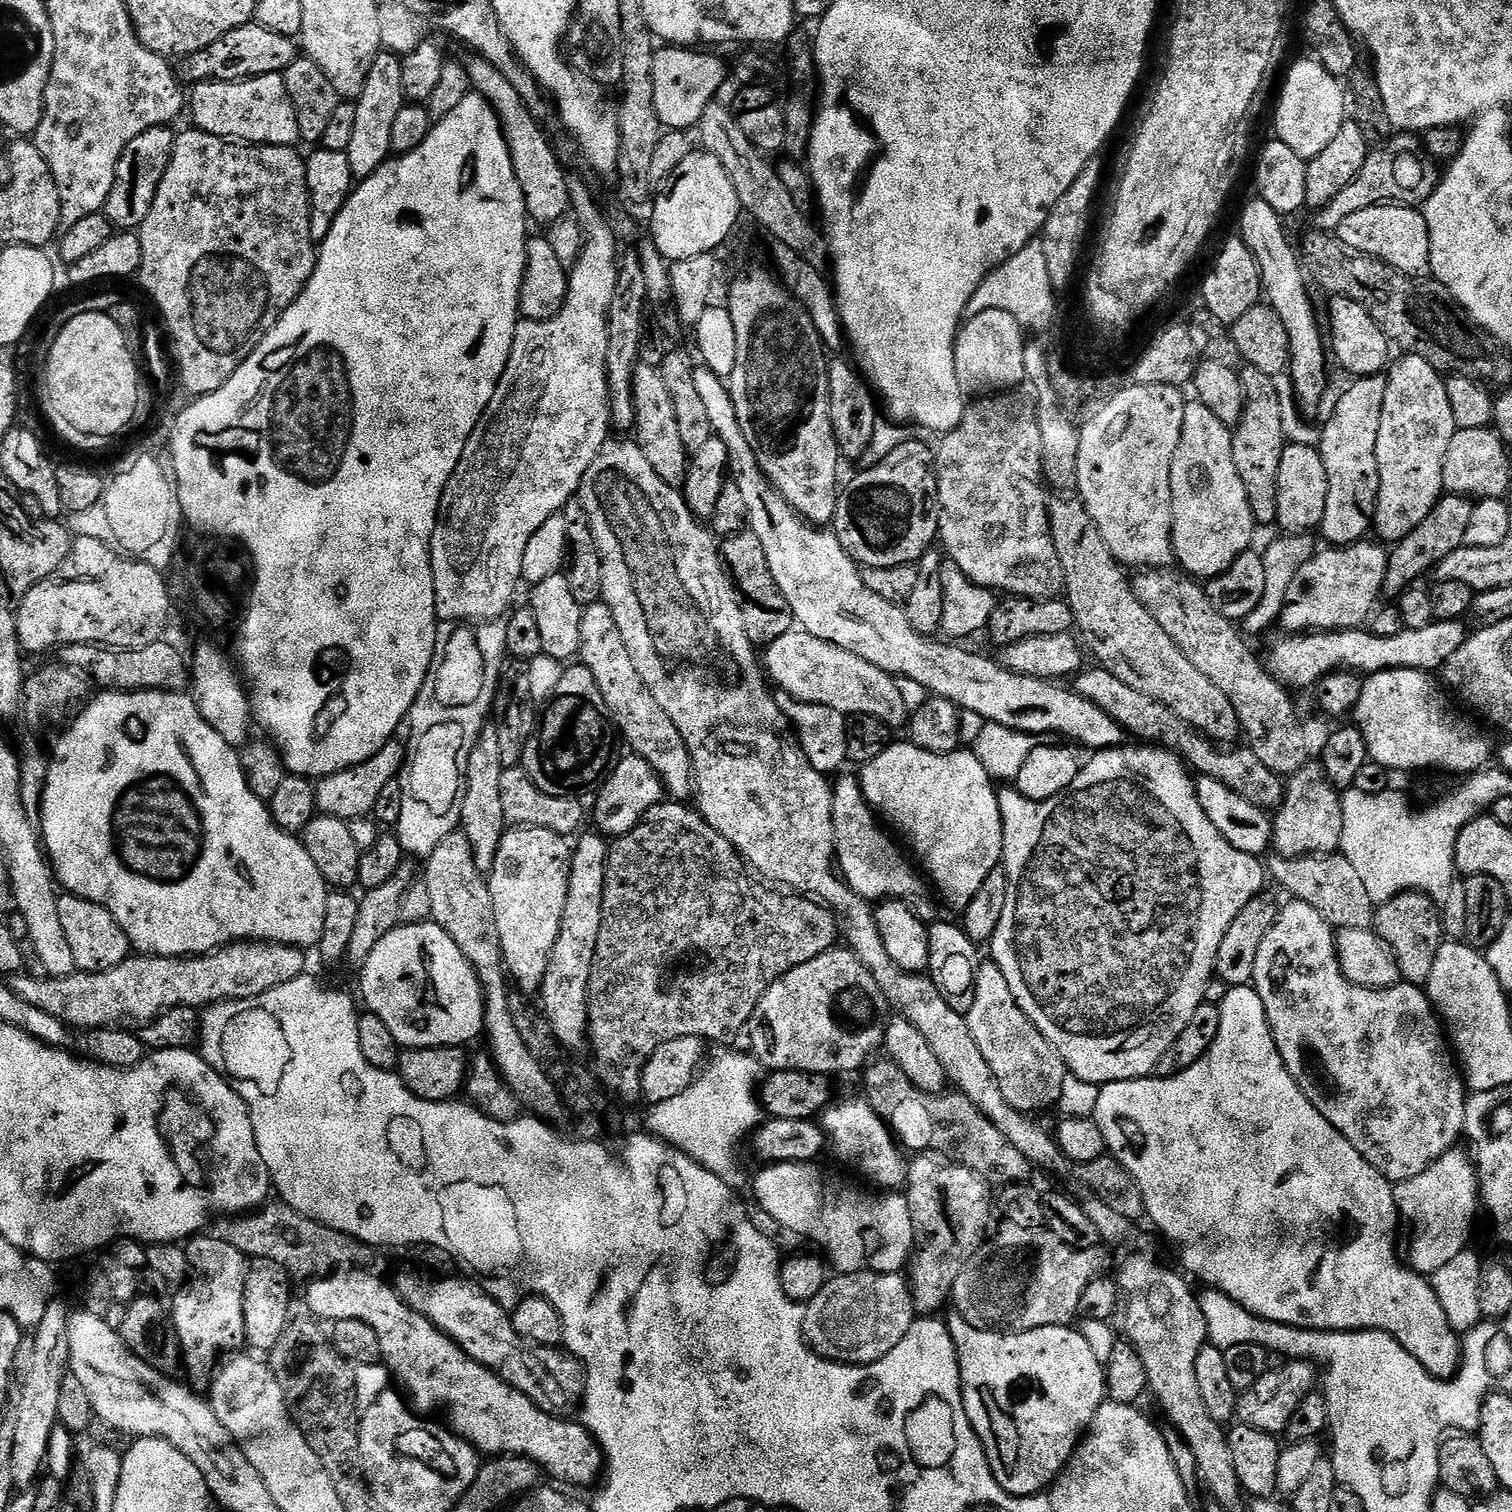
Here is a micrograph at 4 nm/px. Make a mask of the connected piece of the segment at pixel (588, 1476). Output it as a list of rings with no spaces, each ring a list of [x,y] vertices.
[[[342,1268],[329,1272],[307,1285],[308,1293],[304,1300],[317,1321],[335,1322],[354,1318],[358,1322],[366,1322],[371,1326],[374,1334],[378,1334],[378,1342],[382,1342],[382,1360],[389,1373],[401,1384],[399,1387],[406,1393],[411,1407],[417,1413],[436,1412],[439,1408],[448,1408],[448,1420],[451,1431],[467,1440],[477,1452],[487,1454],[492,1458],[501,1456],[526,1456],[536,1463],[536,1467],[548,1472],[556,1480],[565,1480],[568,1484],[592,1484],[601,1479],[605,1471],[604,1454],[600,1445],[592,1437],[591,1432],[583,1423],[571,1424],[568,1418],[561,1418],[551,1412],[543,1412],[530,1397],[522,1394],[514,1386],[482,1366],[476,1360],[471,1360],[462,1349],[441,1330],[435,1328],[422,1314],[418,1314],[412,1307],[396,1293],[395,1287],[384,1280],[379,1280],[368,1268]]]

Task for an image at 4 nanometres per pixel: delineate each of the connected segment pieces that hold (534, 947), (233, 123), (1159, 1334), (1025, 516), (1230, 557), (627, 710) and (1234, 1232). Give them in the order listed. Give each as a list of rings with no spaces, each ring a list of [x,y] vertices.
[[[513,827],[505,831],[494,858],[494,866],[486,876],[490,898],[494,902],[494,922],[498,926],[504,966],[515,987],[517,984],[524,992],[539,993],[546,974],[546,962],[550,962],[550,950],[554,950],[554,942],[558,940],[558,926],[562,926],[562,910],[566,910],[570,882],[572,848],[568,843],[565,837],[545,828]]]
[[[281,73],[249,76],[246,80],[205,80],[191,90],[191,123],[201,132],[244,144],[281,144],[290,148],[301,143],[298,114],[290,94],[286,94]]]
[[[1136,1252],[1120,1268],[1115,1282],[1120,1288],[1114,1317],[1119,1335],[1133,1344],[1142,1354],[1142,1363],[1148,1371],[1148,1387],[1156,1395],[1162,1411],[1168,1415],[1167,1423],[1175,1426],[1185,1442],[1194,1450],[1198,1462],[1200,1483],[1212,1491],[1211,1499],[1225,1510],[1240,1504],[1242,1489],[1230,1458],[1230,1442],[1225,1425],[1214,1422],[1206,1411],[1206,1402],[1198,1391],[1198,1377],[1194,1374],[1194,1361],[1198,1350],[1208,1343],[1206,1318],[1200,1309],[1197,1293],[1183,1280],[1179,1271],[1171,1272],[1156,1260]]]
[[[988,394],[965,407],[962,420],[952,432],[943,433],[940,449],[934,452],[934,467],[936,469],[936,503],[940,509],[939,543],[944,543],[943,551],[947,559],[958,562],[958,570],[983,588],[991,588],[1000,594],[1007,594],[1015,598],[1025,596],[1031,600],[1055,600],[1063,593],[1064,575],[1062,574],[1062,562],[1058,562],[1058,550],[1054,550],[1054,538],[1050,534],[1050,522],[1048,521],[1048,501],[1044,496],[1046,481],[1044,467],[1042,466],[1042,434],[1038,431],[1038,420],[1033,401],[1023,400],[1016,394]]]
[[[1188,402],[1184,405],[1182,438],[1178,442],[1178,450],[1174,450],[1174,462],[1170,466],[1170,490],[1172,554],[1175,563],[1187,575],[1193,578],[1211,578],[1222,574],[1243,552],[1253,547],[1252,535],[1258,531],[1258,525],[1250,510],[1242,478],[1238,478],[1238,470],[1234,466],[1232,432],[1229,425],[1218,422],[1218,417],[1199,402]]]
[[[597,602],[583,609],[578,660],[586,665],[590,674],[594,674],[598,690],[602,690],[602,698],[606,698],[609,717],[616,725],[616,731],[622,737],[623,743],[625,740],[635,755],[650,762],[650,766],[664,784],[665,793],[673,801],[687,801],[693,795],[694,781],[692,759],[686,750],[686,742],[682,742],[678,726],[674,726],[674,722],[666,718],[666,710],[662,710],[662,706],[654,702],[654,694],[646,690],[646,682],[638,678],[638,670],[634,670],[634,662],[630,662],[626,642],[622,642],[618,622],[614,622],[614,614],[610,614],[608,604]]]
[[[1229,987],[1226,998],[1220,1004],[1220,1025],[1218,1038],[1210,1050],[1194,1066],[1176,1076],[1163,1078],[1145,1078],[1143,1080],[1119,1080],[1103,1085],[1098,1094],[1095,1122],[1102,1130],[1105,1149],[1111,1159],[1120,1164],[1136,1179],[1140,1187],[1140,1196],[1144,1199],[1144,1208],[1156,1228],[1168,1240],[1180,1247],[1180,1256],[1184,1259],[1185,1273],[1193,1272],[1208,1288],[1218,1288],[1225,1292],[1238,1306],[1250,1310],[1255,1316],[1266,1318],[1270,1322],[1289,1324],[1295,1328],[1314,1328],[1322,1332],[1355,1332],[1357,1330],[1375,1330],[1390,1334],[1425,1370],[1437,1378],[1451,1378],[1456,1375],[1462,1355],[1462,1340],[1457,1331],[1447,1321],[1446,1313],[1438,1300],[1431,1283],[1425,1277],[1405,1266],[1396,1257],[1396,1193],[1393,1185],[1306,1098],[1306,1094],[1294,1082],[1290,1070],[1278,1054],[1278,1046],[1272,1037],[1272,1031],[1262,1006],[1262,998],[1255,987]]]

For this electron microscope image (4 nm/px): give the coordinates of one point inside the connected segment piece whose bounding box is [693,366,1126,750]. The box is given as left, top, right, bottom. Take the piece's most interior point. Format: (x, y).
(828, 599)

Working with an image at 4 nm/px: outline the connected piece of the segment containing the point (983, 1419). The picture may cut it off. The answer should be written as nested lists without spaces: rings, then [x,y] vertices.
[[[964,1316],[947,1317],[950,1338],[956,1347],[956,1357],[960,1363],[960,1390],[964,1393],[964,1409],[966,1418],[970,1418],[970,1426],[974,1426],[974,1434],[982,1442],[982,1446],[988,1455],[990,1470],[994,1470],[994,1478],[998,1478],[998,1486],[1006,1490],[1011,1496],[1034,1496],[1043,1493],[1060,1475],[1060,1471],[1068,1465],[1068,1460],[1076,1450],[1077,1444],[1088,1431],[1088,1425],[1092,1423],[1094,1414],[1100,1409],[1100,1405],[1106,1400],[1106,1368],[1094,1358],[1086,1338],[1075,1327],[1059,1324],[1058,1326],[1046,1326],[1035,1328],[1029,1332],[985,1332],[975,1323],[968,1324]]]

